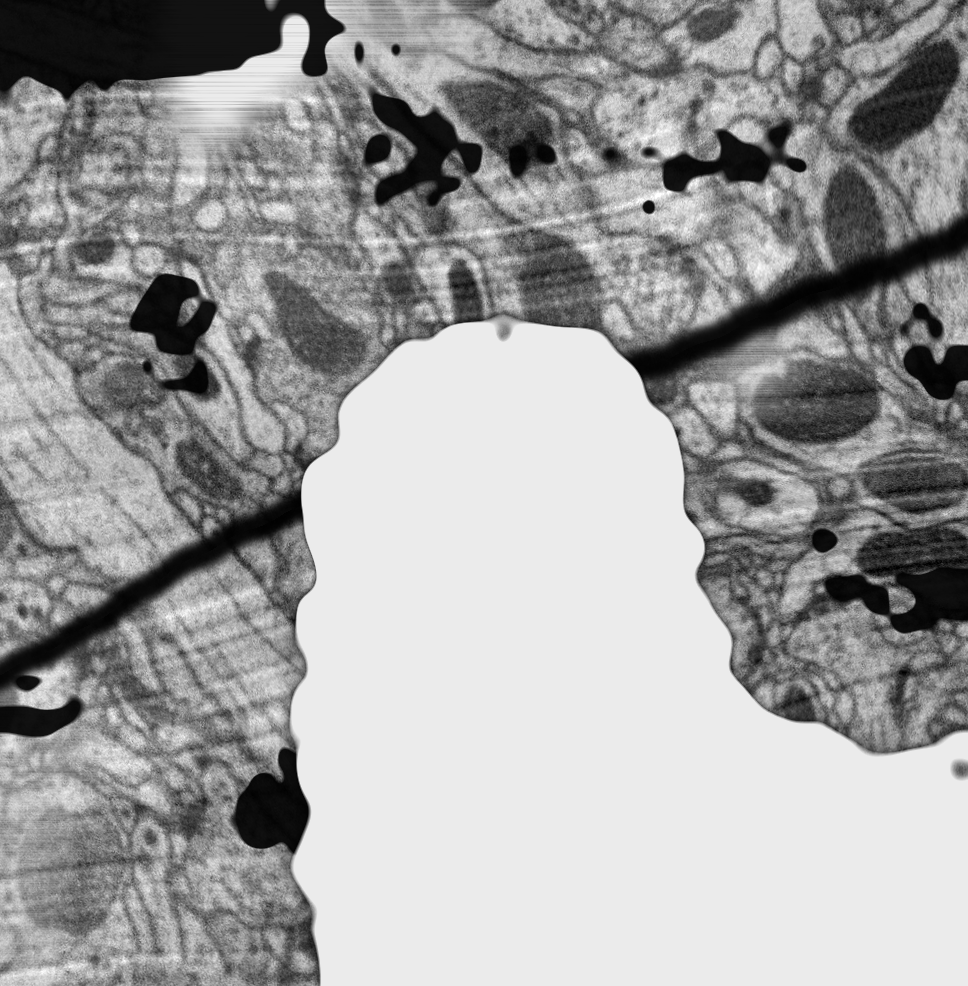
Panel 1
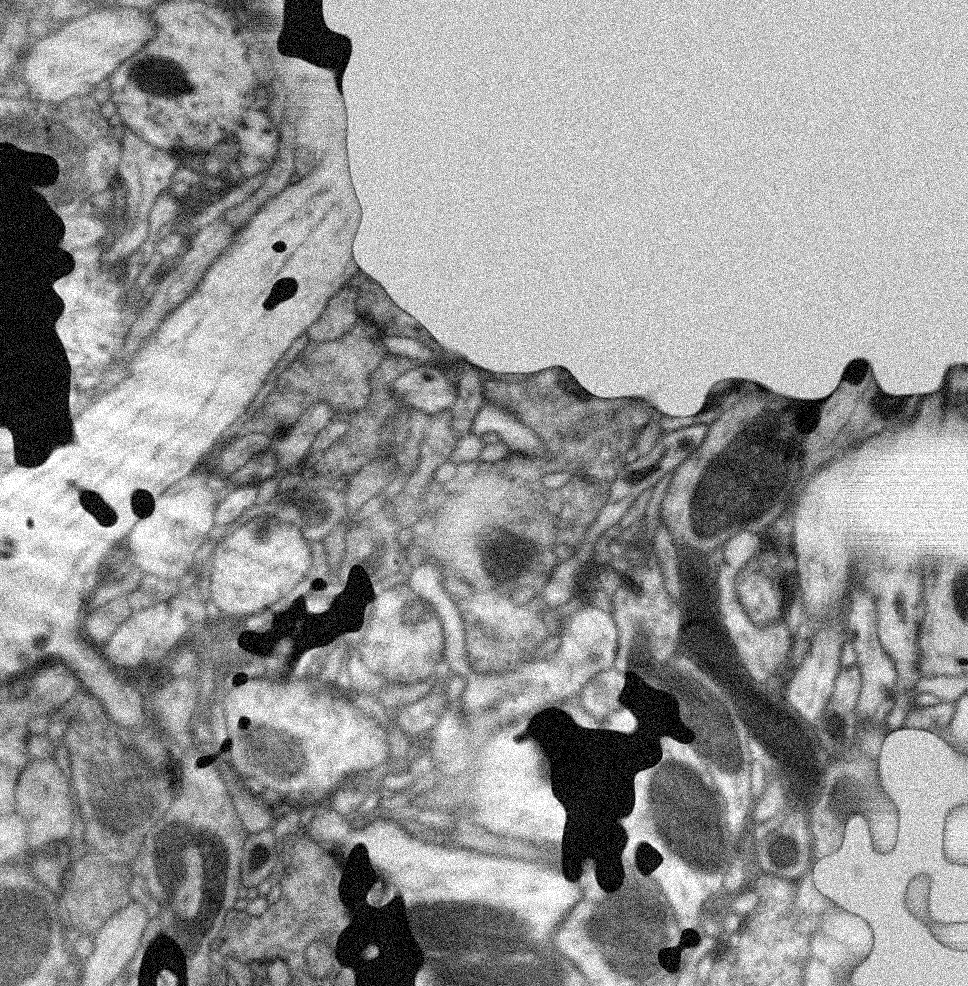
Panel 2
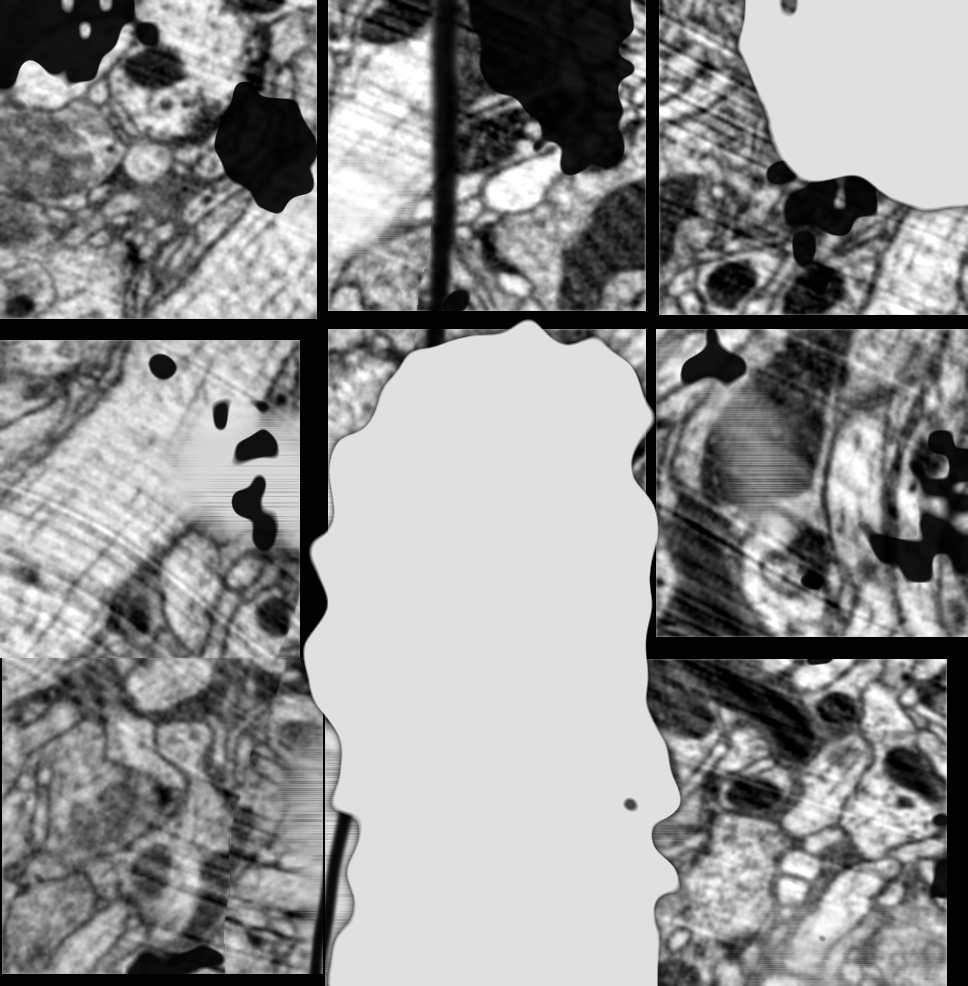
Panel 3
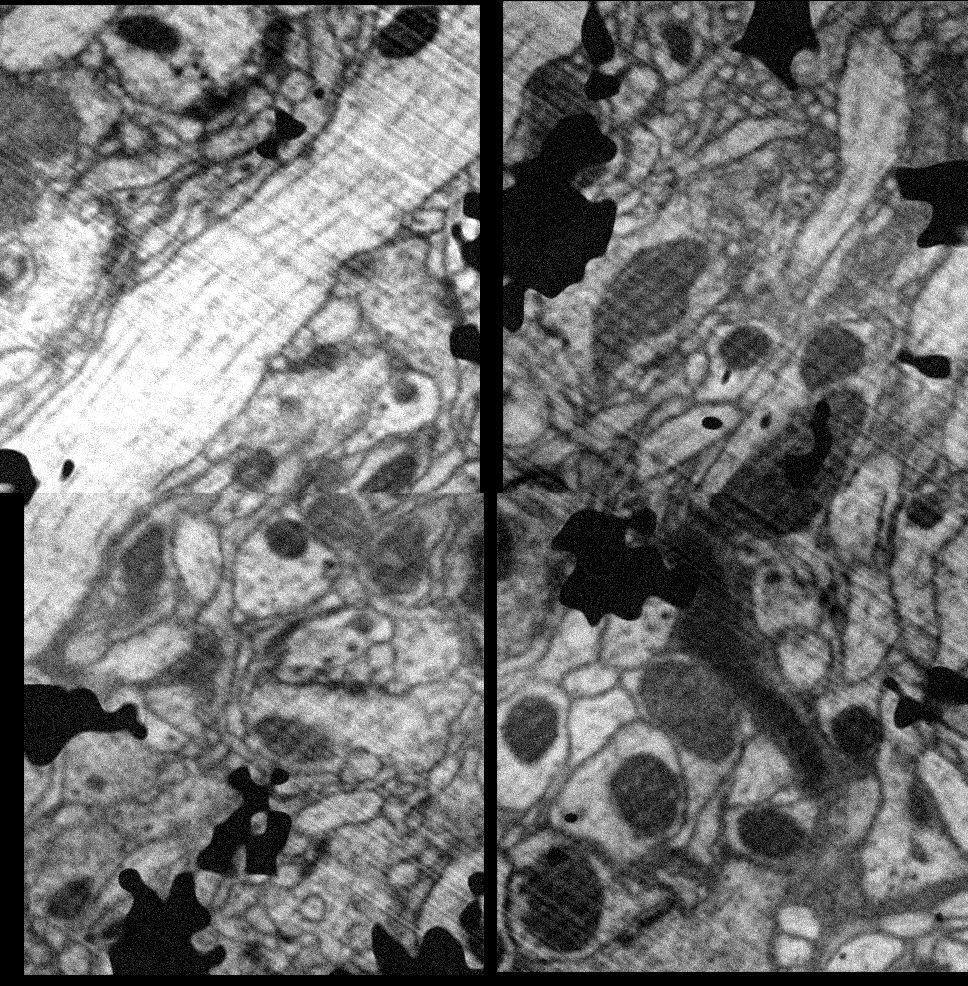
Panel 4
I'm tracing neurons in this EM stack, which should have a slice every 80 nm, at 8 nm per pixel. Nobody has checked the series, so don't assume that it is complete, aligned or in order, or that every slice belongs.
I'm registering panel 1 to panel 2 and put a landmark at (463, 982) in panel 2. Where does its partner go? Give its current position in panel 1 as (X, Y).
(945, 557)

